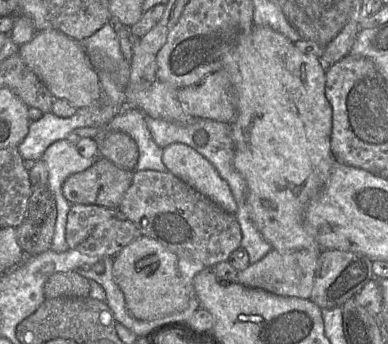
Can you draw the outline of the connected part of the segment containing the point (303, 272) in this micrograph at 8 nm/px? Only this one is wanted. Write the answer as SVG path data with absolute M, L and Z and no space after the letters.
M271 249L262 259L237 272L237 283L250 288L258 288L279 296L309 299L314 286L314 277L320 249L304 249L280 252Z

